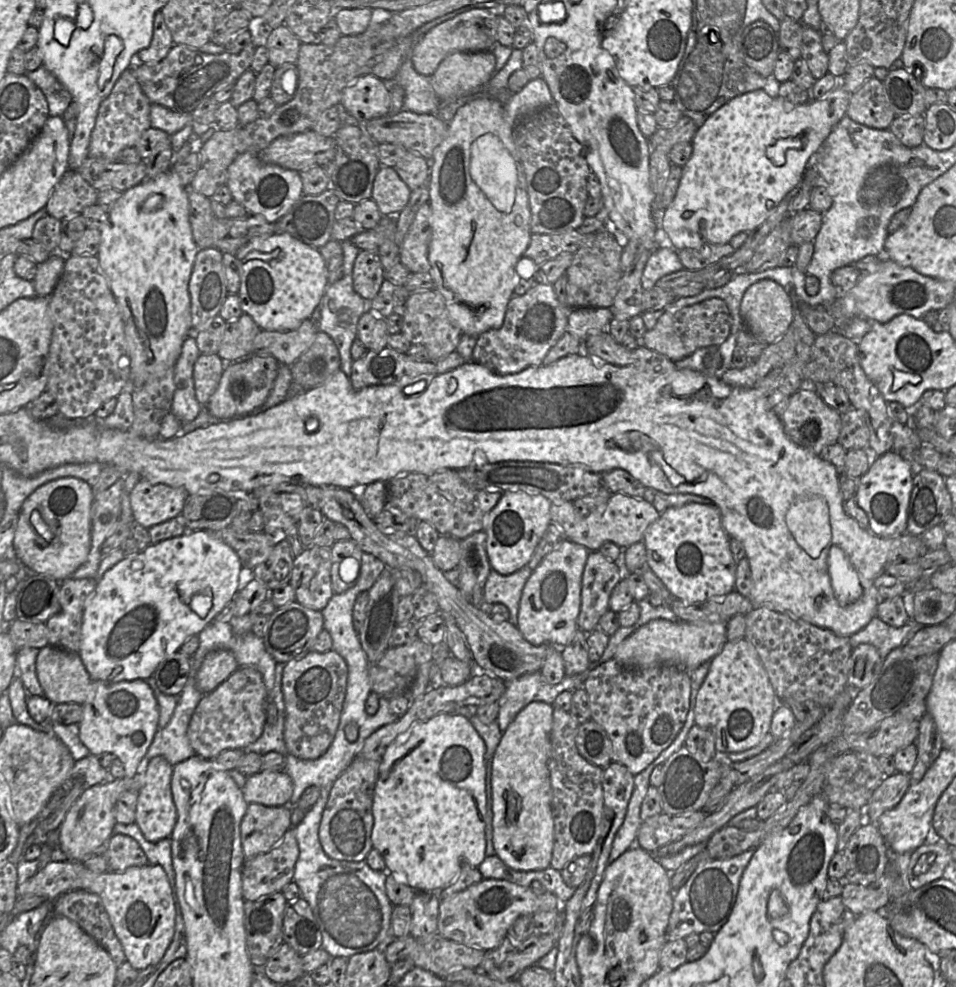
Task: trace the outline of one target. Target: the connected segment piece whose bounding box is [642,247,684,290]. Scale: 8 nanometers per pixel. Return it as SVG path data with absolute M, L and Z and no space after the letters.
M659 247L652 251L642 274L643 290L655 286L656 282L663 276L677 272L683 267L680 262L677 250L666 247Z

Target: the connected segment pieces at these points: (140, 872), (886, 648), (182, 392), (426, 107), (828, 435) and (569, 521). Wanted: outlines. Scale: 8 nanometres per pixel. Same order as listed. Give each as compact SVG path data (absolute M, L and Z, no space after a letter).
M50 861L33 877L18 885L17 899L33 894L54 901L60 895L74 890L86 890L102 899L127 961L133 968L144 970L164 956L174 937L176 909L169 880L162 866L147 864L132 866L123 872L95 873L85 867L83 862Z
M875 616L863 629L851 635L849 640L853 649L863 643L873 645L884 660L893 649L902 647L922 627L925 626L910 619L902 627L896 628Z
M187 337L175 365L175 391L171 412L183 423L177 436L184 436L220 421L209 413L206 406L199 403L195 395L193 370L200 354L196 339Z
M410 56L401 65L394 81L405 91L403 110L434 115L441 106L442 101L435 93L430 77L414 69Z
M800 388L790 397L787 409L779 417L789 439L816 455L820 456L824 447L838 442L842 414L828 406L816 391Z
M622 493L612 494L603 513L593 511L588 516L582 516L574 508L573 502L551 504L551 522L563 530L566 538L583 545L589 551L597 551L605 542L612 542L620 548L627 548L636 542L643 542L646 529L660 513L652 503L634 498Z

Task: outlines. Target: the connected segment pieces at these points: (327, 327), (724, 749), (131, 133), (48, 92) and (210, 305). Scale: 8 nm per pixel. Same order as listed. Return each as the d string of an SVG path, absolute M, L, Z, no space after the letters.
M350 239L343 241L341 245L344 256L343 276L335 283L327 286L321 302L312 313L311 320L318 326L319 330L325 332L334 340L341 356L341 369L350 380L354 362L351 347L353 341L357 338L358 321L365 313L365 299L353 287L353 267L360 249Z
M746 638L727 641L722 650L710 660L710 668L698 691L694 709L695 724L710 729L715 736L718 754L742 752L758 745L770 732L770 725L778 698L766 669L752 643Z
M134 66L123 71L111 93L100 103L91 133L88 157L114 161L122 149L134 147L143 132L151 127L151 105L134 76Z
M45 66L26 75L45 95L49 115L62 116L72 102L72 95L67 88Z
M217 248L200 249L189 281L192 330L203 330L219 315L229 294L223 253Z

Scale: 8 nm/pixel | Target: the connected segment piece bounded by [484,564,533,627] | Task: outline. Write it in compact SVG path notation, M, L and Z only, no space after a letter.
M527 564L510 575L501 575L491 569L485 582L484 602L504 604L510 612L508 621L516 627L522 591L532 572Z

